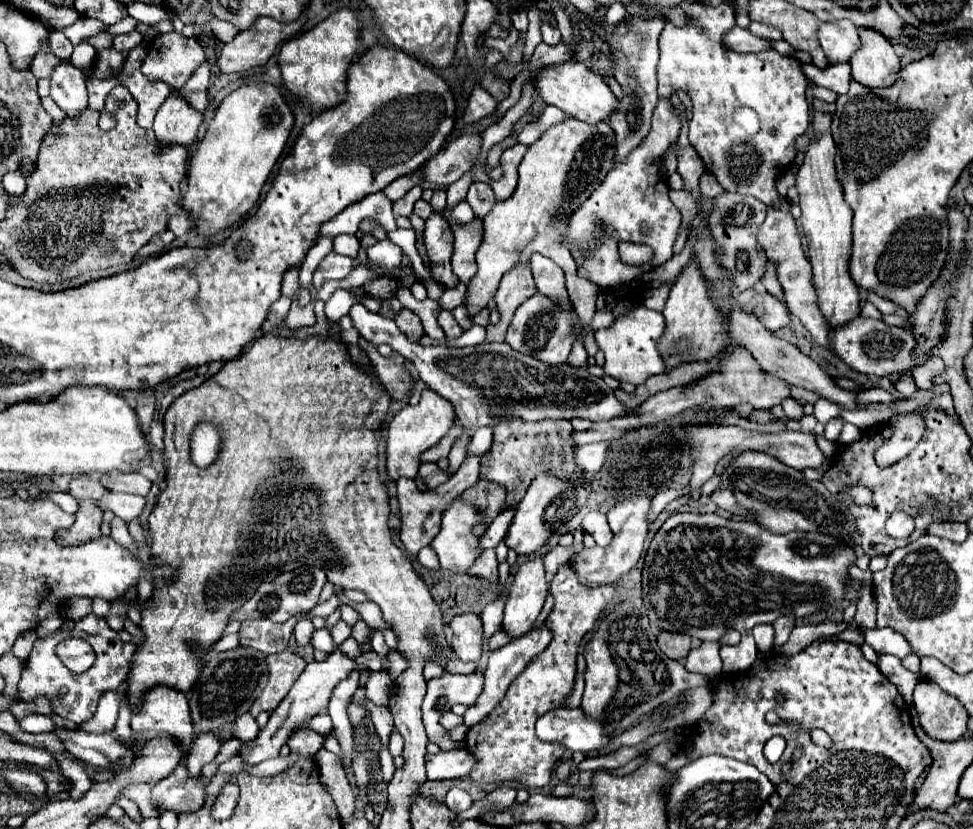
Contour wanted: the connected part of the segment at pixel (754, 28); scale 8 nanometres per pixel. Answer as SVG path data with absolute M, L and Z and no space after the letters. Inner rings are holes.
M751 22L749 30L755 34L755 36L761 36L761 38L771 38L771 40L783 40L783 34L779 32L779 28L775 26L769 26L769 24L759 24L759 22Z

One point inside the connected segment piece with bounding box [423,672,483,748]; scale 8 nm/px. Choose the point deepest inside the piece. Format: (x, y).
(442, 692)

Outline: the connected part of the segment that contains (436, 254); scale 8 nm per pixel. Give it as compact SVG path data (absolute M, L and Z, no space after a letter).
M433 212L429 216L429 220L425 222L423 238L425 238L425 248L429 254L433 278L437 280L437 284L441 284L445 288L455 288L460 282L451 266L455 236L453 236L453 230L449 228L447 220L439 212Z

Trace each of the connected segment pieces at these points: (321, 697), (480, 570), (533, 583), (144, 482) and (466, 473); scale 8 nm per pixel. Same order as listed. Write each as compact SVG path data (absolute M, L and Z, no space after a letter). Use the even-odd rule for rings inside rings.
M335 648L325 660L321 660L321 662L313 660L311 664L307 664L307 668L305 668L303 674L299 676L299 680L293 684L291 692L285 696L285 700L279 704L279 708L271 714L267 726L259 730L259 736L257 736L253 742L247 742L245 746L241 746L239 752L243 754L243 760L245 760L247 764L255 766L255 764L259 764L261 760L277 758L279 748L287 742L287 738L291 736L291 732L293 732L295 728L303 726L309 718L313 718L315 714L319 714L321 710L327 708L331 690L333 690L341 680L345 680L345 678L351 674L353 668L357 668L355 658L345 656L339 648Z
M485 550L479 560L471 566L471 572L467 574L475 574L475 576L483 576L483 578L489 578L491 582L497 580L497 556L495 556L495 550Z
M541 556L525 560L513 580L505 616L503 616L503 630L511 636L519 638L527 634L537 620L547 596L547 580L545 580L545 564Z
M121 472L121 474L103 474L99 478L99 482L107 488L107 490L113 490L113 492L127 492L127 494L139 494L139 496L145 496L151 488L151 480L147 480L145 476L141 474L135 474L135 472Z
M469 454L461 468L451 476L449 482L441 484L439 488L435 490L427 490L427 492L421 492L417 490L417 484L409 478L403 478L403 480L397 480L397 498L399 498L399 504L401 504L401 542L405 546L405 550L411 554L411 556L417 556L417 552L423 548L423 546L429 546L429 542L437 536L439 532L439 522L441 522L441 514L445 510L445 506L455 500L463 490L467 490L469 486L473 486L479 478L479 468L481 468L481 458L485 454Z

